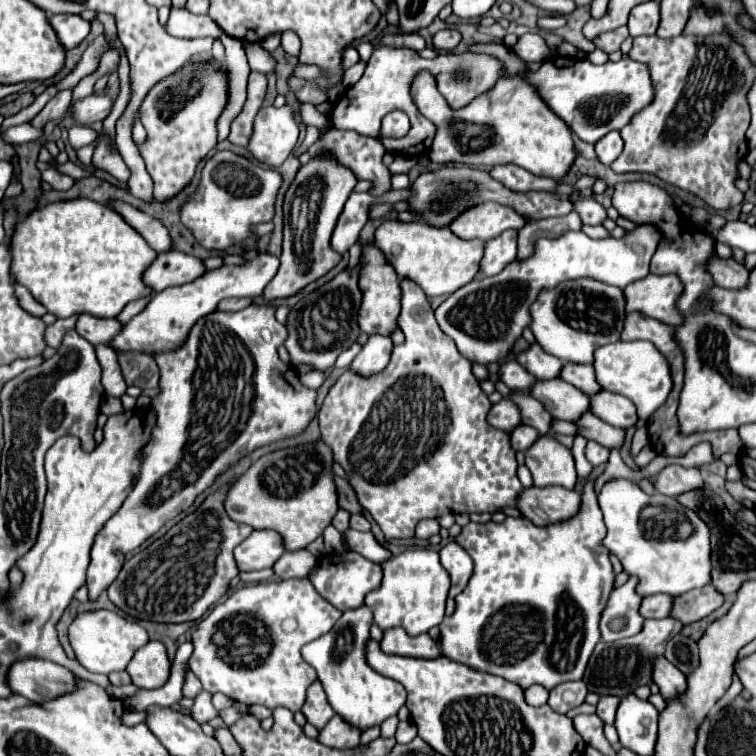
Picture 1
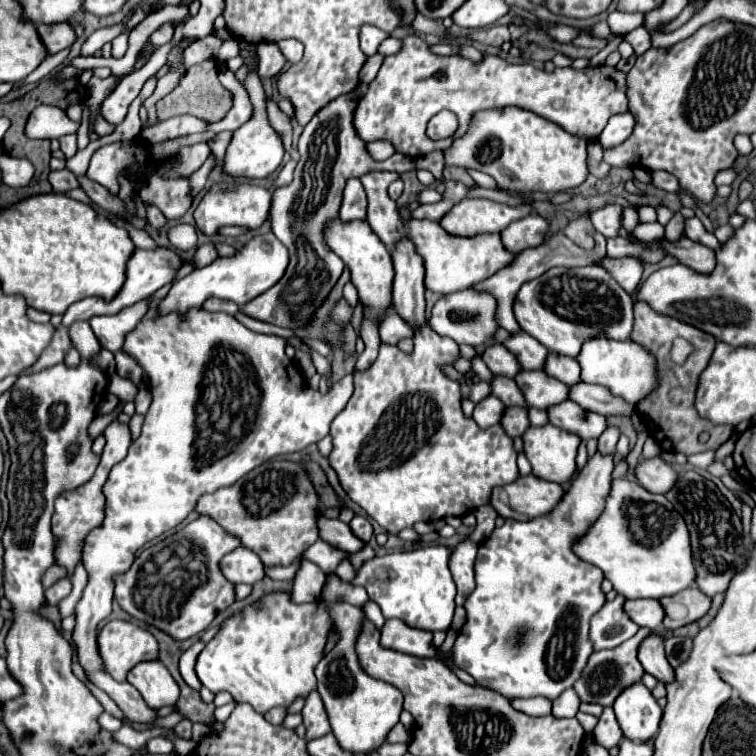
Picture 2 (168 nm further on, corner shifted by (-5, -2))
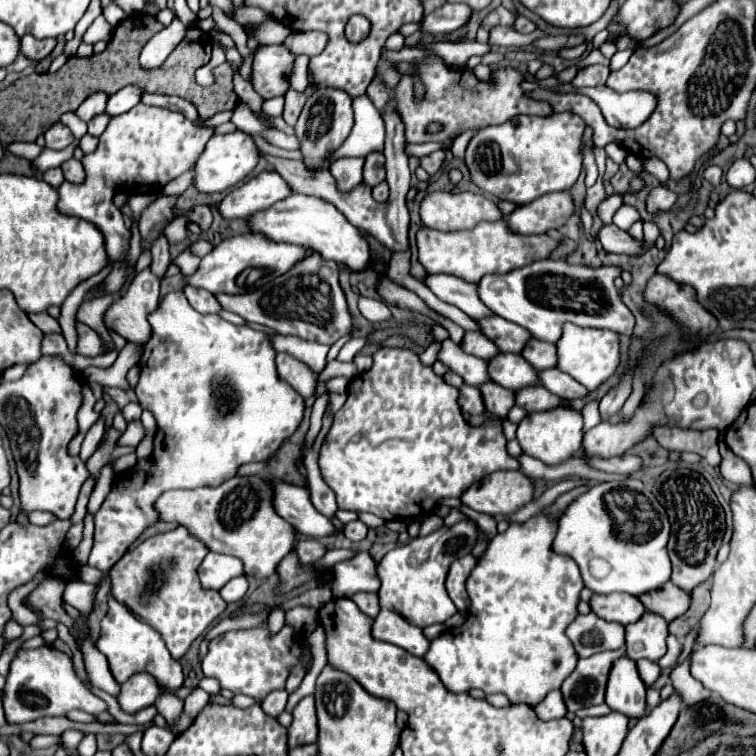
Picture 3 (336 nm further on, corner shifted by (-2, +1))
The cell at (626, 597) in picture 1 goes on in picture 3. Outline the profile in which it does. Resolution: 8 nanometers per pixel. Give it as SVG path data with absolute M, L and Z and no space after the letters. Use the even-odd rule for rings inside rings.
M579 615L569 627L567 637L571 639L577 657L591 657L607 649L621 649L625 645L625 631L619 623L607 623L597 615Z

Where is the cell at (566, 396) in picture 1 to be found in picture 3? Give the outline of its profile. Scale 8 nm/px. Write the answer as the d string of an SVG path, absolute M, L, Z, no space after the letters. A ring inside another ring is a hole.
M497 353L493 359L489 359L489 377L511 391L537 385L537 371L521 355Z

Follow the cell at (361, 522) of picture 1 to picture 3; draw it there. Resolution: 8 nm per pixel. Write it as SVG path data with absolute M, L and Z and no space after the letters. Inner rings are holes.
M351 521L351 523L347 523L345 525L345 537L349 539L349 541L361 541L361 539L365 539L367 537L367 525L363 523L363 521Z

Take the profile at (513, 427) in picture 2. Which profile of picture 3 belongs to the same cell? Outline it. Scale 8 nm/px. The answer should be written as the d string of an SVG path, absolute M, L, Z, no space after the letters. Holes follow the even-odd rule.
M485 383L485 385L479 387L479 391L481 391L483 401L487 403L489 415L493 415L493 417L505 419L507 411L515 405L515 399L513 399L515 395L513 395L513 391L505 389L505 387L497 385L497 383Z

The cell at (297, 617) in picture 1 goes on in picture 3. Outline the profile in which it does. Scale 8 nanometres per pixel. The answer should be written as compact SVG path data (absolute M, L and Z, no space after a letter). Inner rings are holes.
M267 625L249 629L249 631L233 631L225 633L209 643L209 653L203 657L203 673L207 677L219 679L223 689L233 693L243 693L255 699L265 699L267 693L275 689L283 689L291 669L301 659L301 635L283 627L277 635L271 635Z

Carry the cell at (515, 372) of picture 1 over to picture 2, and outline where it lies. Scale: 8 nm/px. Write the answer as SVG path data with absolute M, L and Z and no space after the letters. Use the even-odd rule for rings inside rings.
M492 344L486 348L486 352L482 354L482 360L486 362L486 366L492 370L492 374L496 376L506 376L506 378L514 378L522 366L520 362L516 362L514 354L508 352L502 344Z

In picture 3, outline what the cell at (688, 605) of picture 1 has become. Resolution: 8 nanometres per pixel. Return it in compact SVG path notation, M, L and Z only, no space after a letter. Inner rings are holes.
M671 581L659 587L657 591L647 591L645 595L639 595L637 599L643 603L647 611L661 615L667 623L689 609L689 595L681 591L677 585L673 585Z

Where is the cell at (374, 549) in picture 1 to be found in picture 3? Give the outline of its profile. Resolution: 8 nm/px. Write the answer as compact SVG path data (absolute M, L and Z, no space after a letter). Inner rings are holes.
M273 481L273 509L307 537L319 539L335 533L333 523L311 505L305 487Z

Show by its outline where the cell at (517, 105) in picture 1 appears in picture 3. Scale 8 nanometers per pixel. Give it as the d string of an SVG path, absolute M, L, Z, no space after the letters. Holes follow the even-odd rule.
M553 113L551 117L533 117L533 115L517 115L503 125L483 127L469 141L465 151L465 165L469 169L471 181L483 189L485 193L495 195L501 201L511 201L515 205L531 203L533 199L571 189L583 169L583 143L581 137L585 133L585 121L575 113Z

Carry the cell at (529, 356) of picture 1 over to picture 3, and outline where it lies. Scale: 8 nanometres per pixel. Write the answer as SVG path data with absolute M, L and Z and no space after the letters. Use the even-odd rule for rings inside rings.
M491 315L489 319L477 319L475 323L479 325L481 333L487 335L499 347L499 351L505 353L521 353L531 337L523 327L517 327L515 323L509 323L507 319L501 319L497 315Z

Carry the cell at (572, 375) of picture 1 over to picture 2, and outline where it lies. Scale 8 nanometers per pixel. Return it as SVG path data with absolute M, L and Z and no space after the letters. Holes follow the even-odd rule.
M550 354L544 366L544 372L568 386L574 386L576 382L580 382L580 364L574 358Z

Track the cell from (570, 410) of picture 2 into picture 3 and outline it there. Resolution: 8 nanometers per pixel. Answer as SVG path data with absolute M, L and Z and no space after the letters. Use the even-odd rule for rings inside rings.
M525 387L525 391L515 391L515 405L523 407L527 413L533 413L533 411L547 411L557 405L565 405L565 401L549 393L545 387Z

